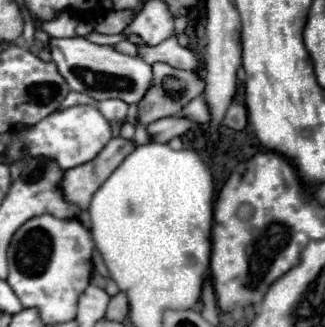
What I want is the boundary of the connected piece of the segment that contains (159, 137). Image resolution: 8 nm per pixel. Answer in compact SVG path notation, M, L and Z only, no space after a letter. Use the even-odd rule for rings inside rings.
M164 117L160 121L154 121L146 127L150 141L154 143L168 143L174 137L180 137L190 129L190 121L184 117Z

